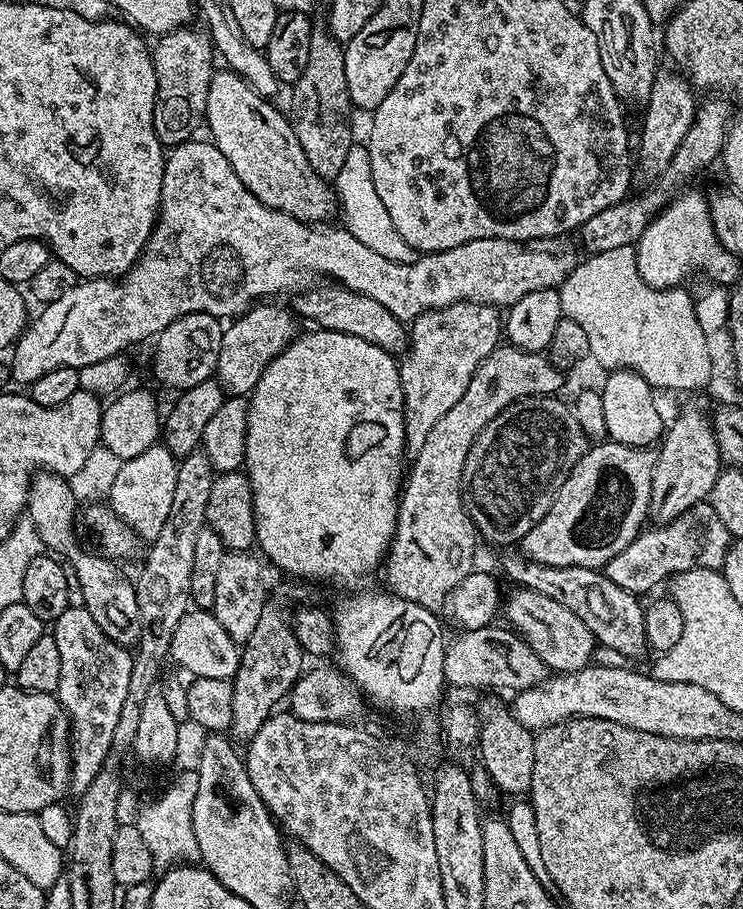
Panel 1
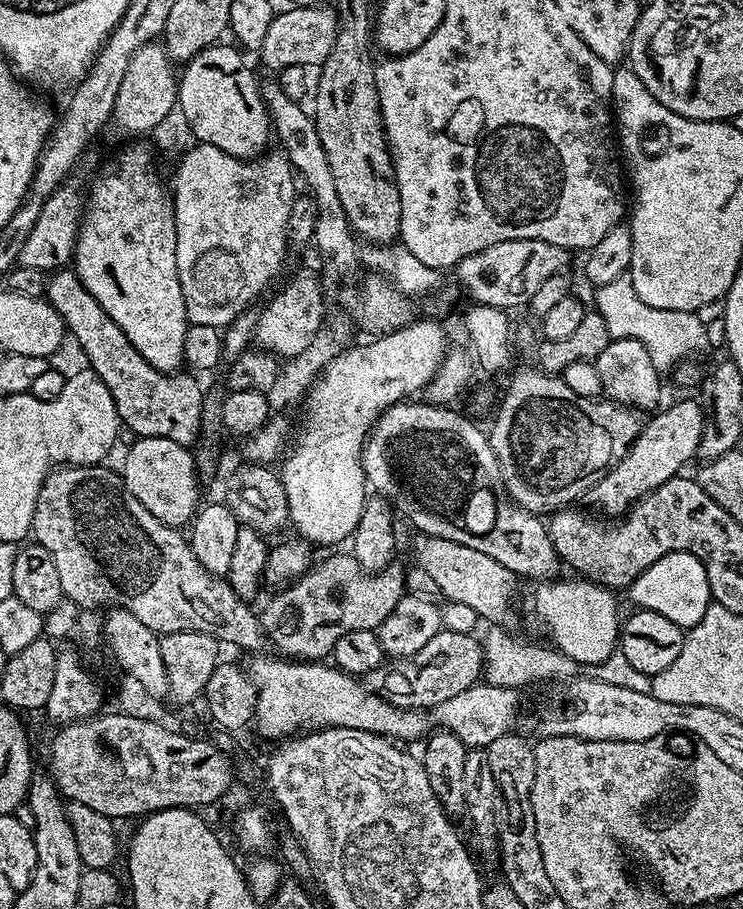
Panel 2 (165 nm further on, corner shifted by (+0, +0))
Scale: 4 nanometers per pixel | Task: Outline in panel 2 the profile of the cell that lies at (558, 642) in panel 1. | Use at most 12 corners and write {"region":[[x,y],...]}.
{"region":[[423,534],[415,563],[445,601],[500,626],[518,580],[462,542]]}

